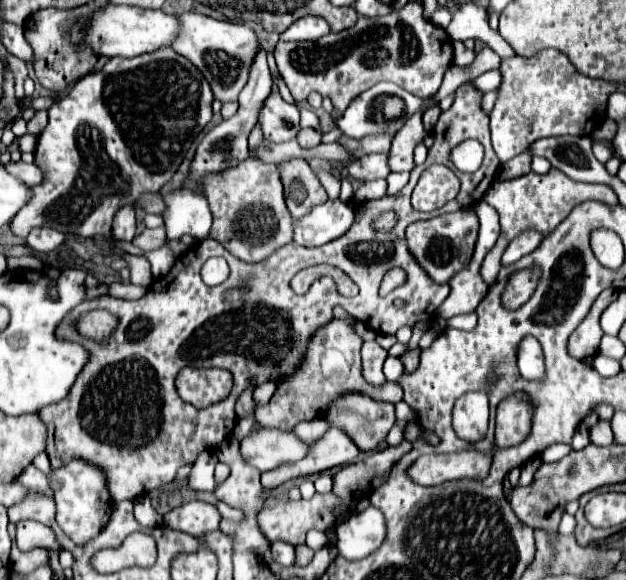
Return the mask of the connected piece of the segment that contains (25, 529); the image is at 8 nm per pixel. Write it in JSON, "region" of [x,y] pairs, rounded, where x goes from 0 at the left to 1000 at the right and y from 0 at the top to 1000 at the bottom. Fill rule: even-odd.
{"region":[[[34,897],[27,907],[27,941],[30,948],[53,948],[53,941],[78,941],[94,952],[94,938],[88,934],[88,921],[81,910],[69,907],[56,897]]]}

